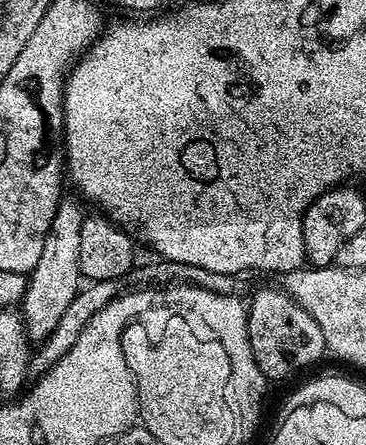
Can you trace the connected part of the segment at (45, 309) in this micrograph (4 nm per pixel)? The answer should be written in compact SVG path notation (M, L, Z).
M81 199L58 201L56 214L52 214L52 222L48 234L44 238L44 250L40 250L40 262L31 268L26 282L26 292L22 295L20 315L22 327L31 341L43 342L56 324L63 317L64 310L71 305L80 289L80 226L84 219L84 207Z

